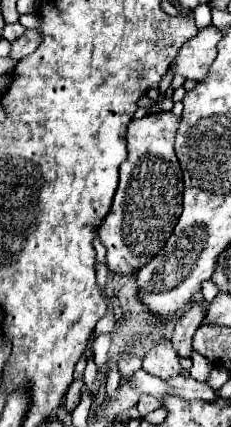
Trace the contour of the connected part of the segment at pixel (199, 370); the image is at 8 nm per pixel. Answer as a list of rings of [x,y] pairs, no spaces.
[[[193,351],[191,354],[192,367],[190,369],[190,376],[197,381],[206,382],[208,375],[213,367],[213,364],[198,352]]]

